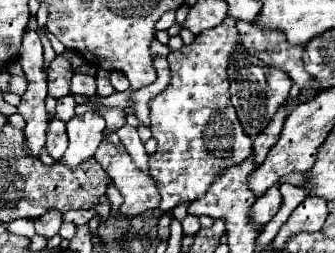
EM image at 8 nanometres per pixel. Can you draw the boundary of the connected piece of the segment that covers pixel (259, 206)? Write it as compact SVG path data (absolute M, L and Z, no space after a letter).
M279 185L269 187L269 191L265 191L265 195L261 195L251 209L253 223L257 223L257 225L269 223L273 219L273 215L279 211L281 201L283 201L283 197L279 193Z

